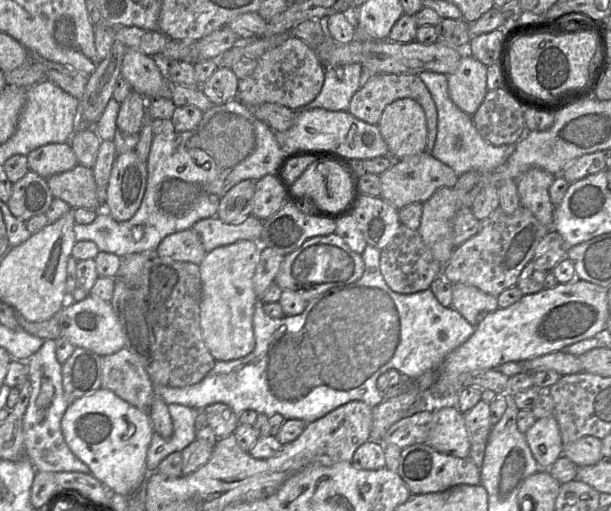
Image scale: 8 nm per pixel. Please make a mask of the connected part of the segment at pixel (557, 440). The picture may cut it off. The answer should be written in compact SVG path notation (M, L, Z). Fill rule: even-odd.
M554 415L537 419L525 433L526 441L540 468L549 468L563 455L563 443Z

